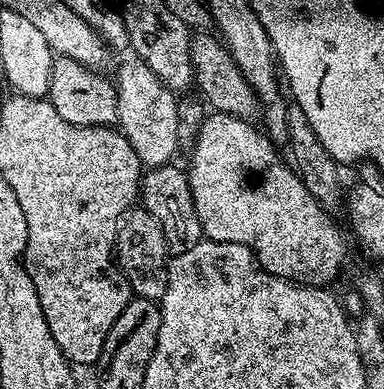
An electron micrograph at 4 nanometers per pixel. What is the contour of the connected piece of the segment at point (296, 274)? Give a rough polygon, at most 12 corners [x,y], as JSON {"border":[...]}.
{"border":[[216,111],[185,170],[203,238],[326,288],[332,212],[253,123]]}

